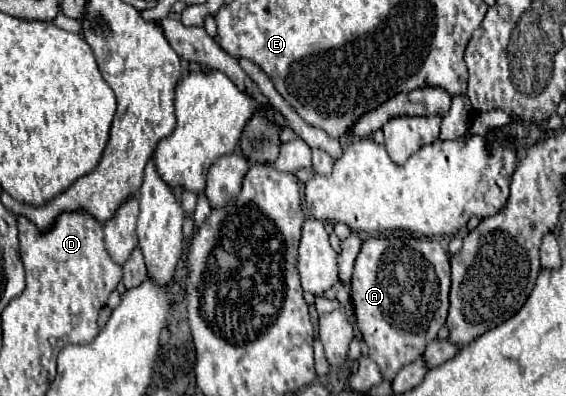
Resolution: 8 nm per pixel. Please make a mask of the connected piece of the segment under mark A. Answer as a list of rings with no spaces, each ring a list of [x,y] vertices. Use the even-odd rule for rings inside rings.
[[[394,236],[394,238],[366,238],[362,242],[362,248],[358,252],[356,264],[354,264],[354,274],[352,274],[352,288],[350,288],[350,296],[354,302],[354,314],[356,314],[356,324],[364,336],[364,342],[370,348],[370,358],[382,368],[382,374],[386,376],[386,380],[392,380],[398,370],[410,362],[414,362],[426,348],[428,342],[432,342],[436,338],[436,332],[444,326],[446,322],[446,314],[448,314],[448,292],[450,292],[450,256],[448,252],[442,248],[440,242],[436,240],[420,240],[420,238],[408,238],[408,236]]]

